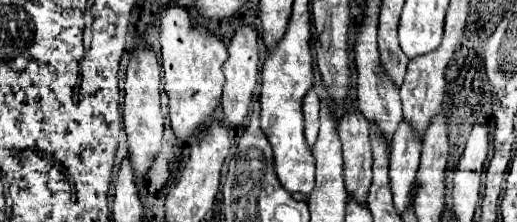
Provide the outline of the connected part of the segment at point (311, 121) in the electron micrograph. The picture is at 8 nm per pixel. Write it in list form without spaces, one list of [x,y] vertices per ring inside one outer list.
[[[308,91],[302,101],[302,113],[304,113],[304,135],[310,149],[314,147],[318,137],[318,111],[320,111],[320,99],[314,91]]]

